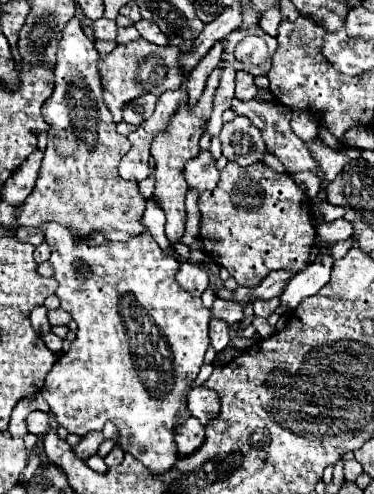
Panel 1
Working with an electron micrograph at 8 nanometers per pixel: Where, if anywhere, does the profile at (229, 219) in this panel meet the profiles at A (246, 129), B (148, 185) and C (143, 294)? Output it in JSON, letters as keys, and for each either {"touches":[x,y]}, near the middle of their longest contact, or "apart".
{"A":{"touches":[245,166]},"B":"apart","C":"apart"}

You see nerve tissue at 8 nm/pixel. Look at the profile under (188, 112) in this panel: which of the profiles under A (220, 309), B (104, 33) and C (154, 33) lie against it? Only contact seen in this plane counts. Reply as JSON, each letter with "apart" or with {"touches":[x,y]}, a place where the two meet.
{"A":"apart","B":"apart","C":"apart"}

